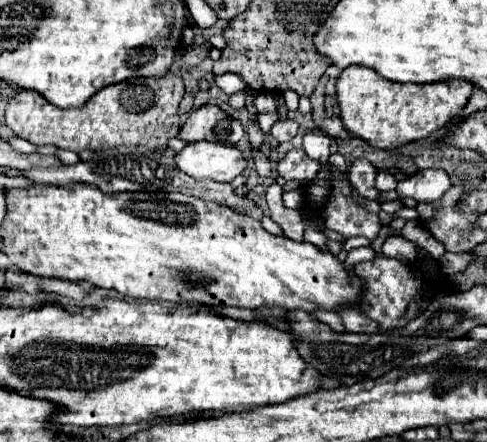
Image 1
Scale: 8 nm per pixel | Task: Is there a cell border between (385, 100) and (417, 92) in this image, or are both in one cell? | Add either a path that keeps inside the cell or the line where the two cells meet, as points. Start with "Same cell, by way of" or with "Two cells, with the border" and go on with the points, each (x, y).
Same cell, by way of (383, 110), (388, 114), (409, 89)

